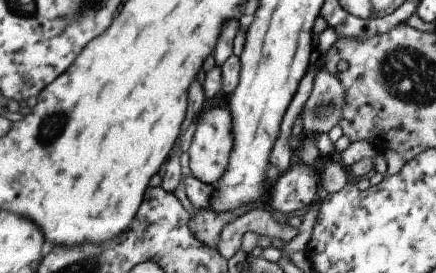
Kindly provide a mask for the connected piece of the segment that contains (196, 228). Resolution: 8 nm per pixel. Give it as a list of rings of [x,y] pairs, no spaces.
[[[197,210],[196,215],[189,216],[188,229],[199,243],[215,249],[221,229],[232,219],[234,211]]]

